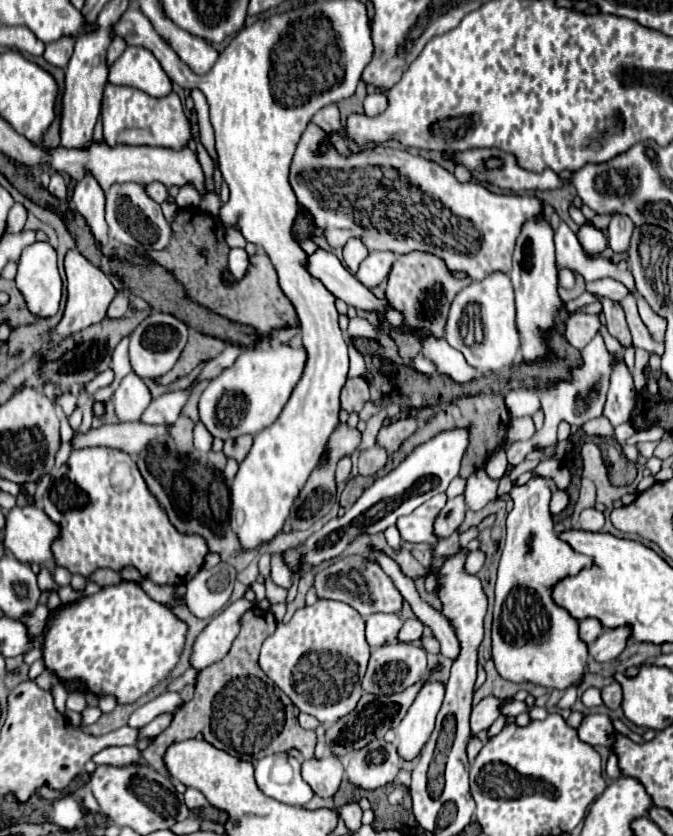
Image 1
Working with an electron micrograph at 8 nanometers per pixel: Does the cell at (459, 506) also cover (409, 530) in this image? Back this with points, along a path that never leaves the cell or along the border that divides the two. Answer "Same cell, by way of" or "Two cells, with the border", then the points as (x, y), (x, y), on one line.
Two cells, with the border (443, 539), (435, 535), (434, 524), (442, 508), (446, 505), (447, 499)

